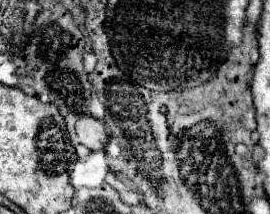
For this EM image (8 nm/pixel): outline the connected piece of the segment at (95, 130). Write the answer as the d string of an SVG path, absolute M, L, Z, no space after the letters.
M84 115L78 119L76 133L78 133L78 141L92 151L104 151L108 137L110 137L104 123L90 115Z

